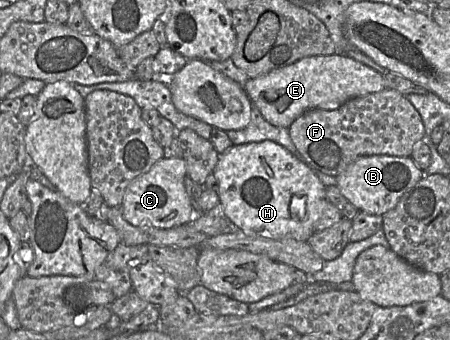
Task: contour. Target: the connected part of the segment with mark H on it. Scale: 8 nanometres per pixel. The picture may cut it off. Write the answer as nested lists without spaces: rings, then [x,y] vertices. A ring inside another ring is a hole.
[[[270,140],[232,145],[220,154],[213,173],[219,185],[220,206],[224,214],[247,234],[307,241],[314,233],[314,224],[322,212],[327,186],[320,181],[314,169],[282,145]],[[266,165],[272,170],[272,176],[268,176]]]

